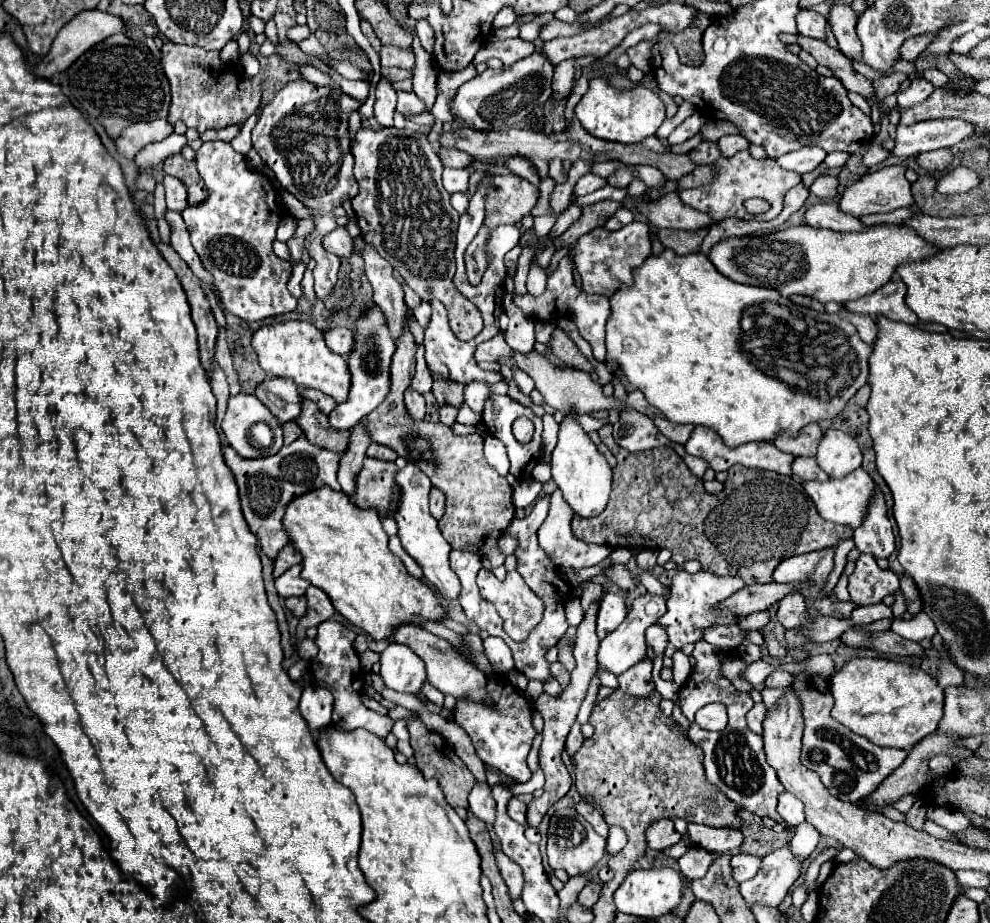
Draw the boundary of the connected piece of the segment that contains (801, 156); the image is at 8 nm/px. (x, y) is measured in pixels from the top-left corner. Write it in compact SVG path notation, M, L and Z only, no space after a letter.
M801 147L797 151L785 153L777 159L777 163L787 169L787 171L795 171L795 173L809 173L813 171L823 159L825 159L825 151L817 149L817 147Z

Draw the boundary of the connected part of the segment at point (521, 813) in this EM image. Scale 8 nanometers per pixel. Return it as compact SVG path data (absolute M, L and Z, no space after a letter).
M511 799L509 801L509 805L507 805L507 811L509 811L509 817L513 819L513 821L517 821L519 825L523 825L523 827L527 827L527 805L525 803L521 803L519 799Z

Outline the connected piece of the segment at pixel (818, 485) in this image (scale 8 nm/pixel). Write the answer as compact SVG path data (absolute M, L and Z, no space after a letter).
M859 467L855 469L853 473L849 473L847 477L843 479L827 479L827 481L807 481L803 483L807 495L813 499L819 515L827 521L833 521L833 523L841 523L841 525L849 525L851 529L855 529L865 511L867 511L867 503L873 495L873 479Z

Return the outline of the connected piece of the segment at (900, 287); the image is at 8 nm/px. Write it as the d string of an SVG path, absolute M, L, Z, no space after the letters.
M893 279L887 285L883 285L881 289L877 289L875 293L869 293L857 301L849 301L843 307L859 313L859 315L867 315L873 321L877 321L879 317L885 317L889 321L901 321L907 325L917 325L917 315L905 305L905 283L901 279Z

